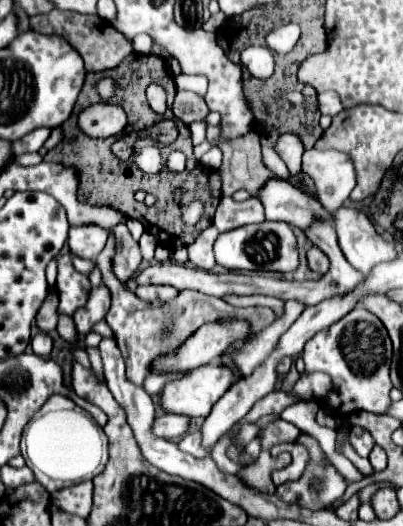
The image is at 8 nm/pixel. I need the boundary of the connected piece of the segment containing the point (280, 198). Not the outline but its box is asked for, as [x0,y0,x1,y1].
[258,181,330,229]

